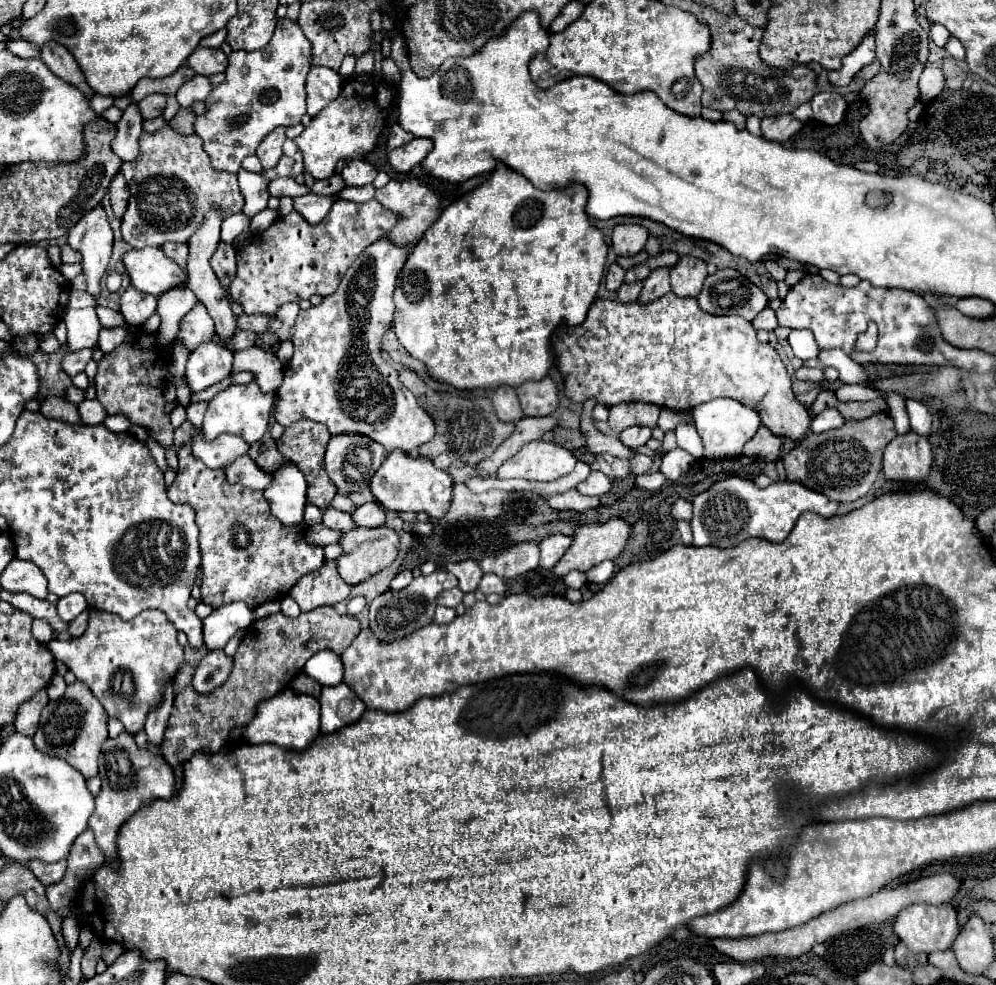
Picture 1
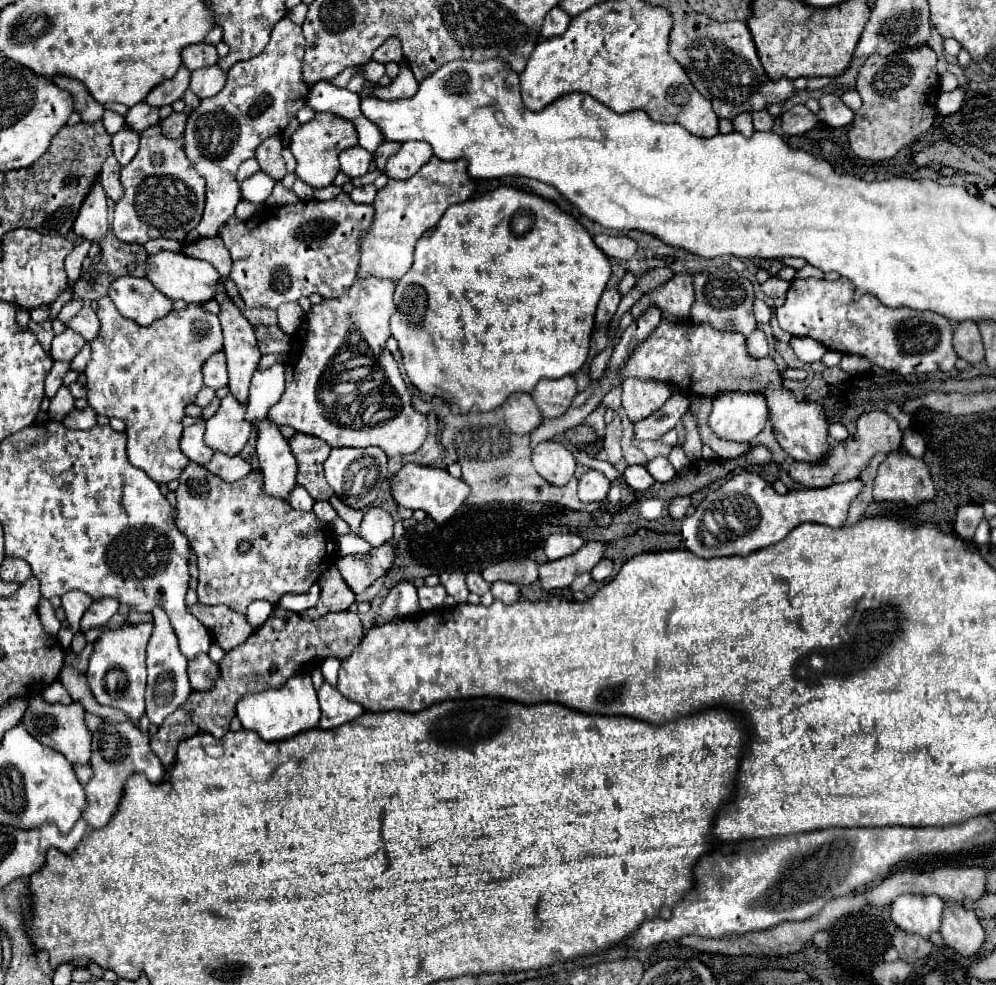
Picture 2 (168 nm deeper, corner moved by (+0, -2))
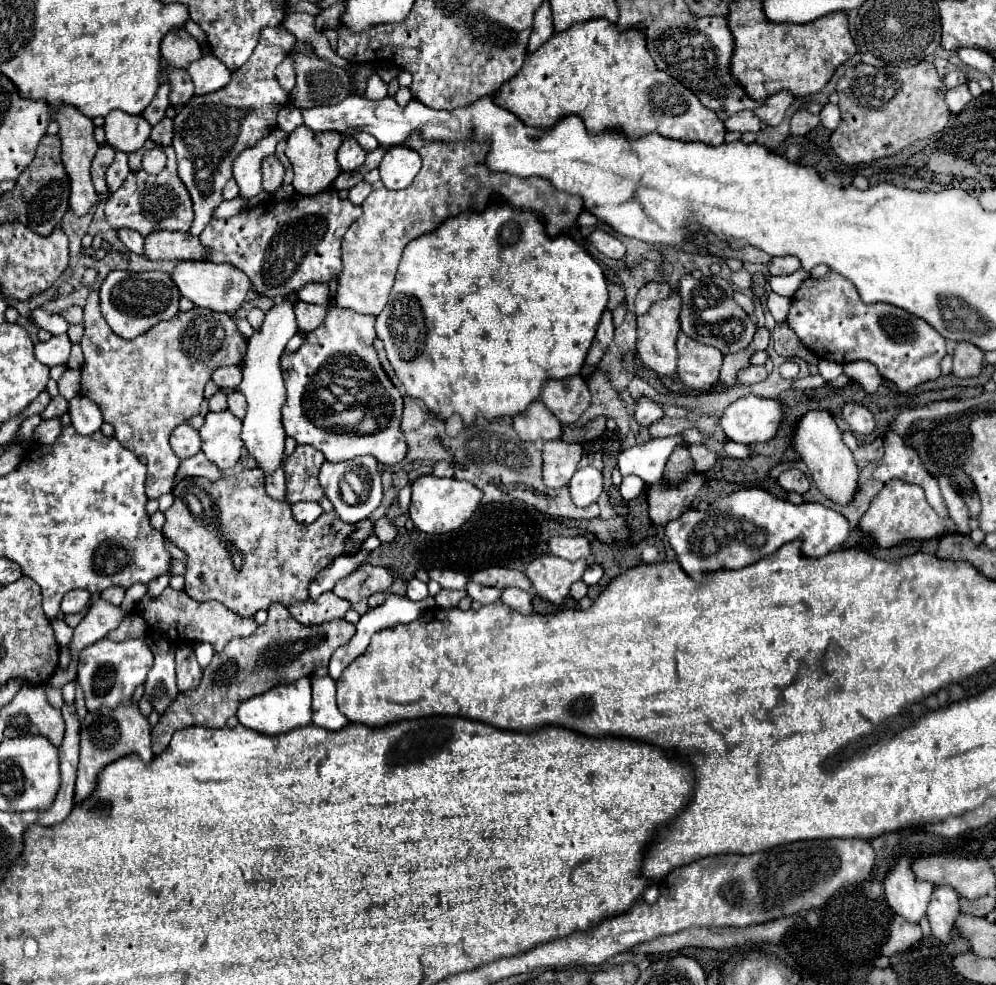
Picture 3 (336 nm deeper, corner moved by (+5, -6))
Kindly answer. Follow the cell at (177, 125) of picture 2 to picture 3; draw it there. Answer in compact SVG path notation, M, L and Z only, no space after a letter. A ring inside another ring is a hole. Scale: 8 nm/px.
M163 118L159 124L153 126L151 130L151 140L159 146L171 146L173 140L173 120L171 118Z

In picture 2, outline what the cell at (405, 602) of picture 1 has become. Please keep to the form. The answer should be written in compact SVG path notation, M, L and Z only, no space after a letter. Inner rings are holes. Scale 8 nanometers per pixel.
M454 570L454 572L442 572L440 574L440 584L446 588L446 592L456 600L456 602L468 602L468 588L464 582L464 572Z

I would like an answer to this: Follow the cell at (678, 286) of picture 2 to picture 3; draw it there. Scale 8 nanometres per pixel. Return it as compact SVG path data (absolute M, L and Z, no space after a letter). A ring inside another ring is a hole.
M675 290L669 298L655 302L647 314L637 318L637 352L643 360L643 364L661 376L671 376L677 372L675 342L677 342L677 334L679 334L679 310L681 310L681 300Z

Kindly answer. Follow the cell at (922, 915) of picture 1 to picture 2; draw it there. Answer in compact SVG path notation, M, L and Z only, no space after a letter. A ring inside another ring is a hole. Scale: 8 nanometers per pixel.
M904 894L892 902L892 922L910 934L930 938L940 930L944 902L938 896Z

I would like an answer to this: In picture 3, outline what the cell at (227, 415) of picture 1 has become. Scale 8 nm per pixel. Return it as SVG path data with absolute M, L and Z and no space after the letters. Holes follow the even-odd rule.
M229 410L209 412L205 424L199 430L205 456L219 468L233 468L241 456L241 420L235 418Z

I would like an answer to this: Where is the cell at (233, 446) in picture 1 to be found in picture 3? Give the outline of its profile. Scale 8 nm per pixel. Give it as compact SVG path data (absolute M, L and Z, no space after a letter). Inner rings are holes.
M179 424L171 434L169 434L169 442L173 452L183 460L183 458L191 458L201 450L201 438L199 432L189 426L189 424Z

